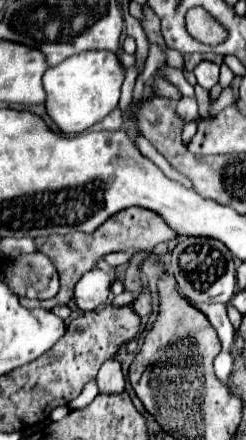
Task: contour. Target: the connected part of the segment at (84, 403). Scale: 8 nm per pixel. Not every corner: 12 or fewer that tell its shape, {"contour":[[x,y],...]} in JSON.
{"contour":[[95,380],[83,388],[69,408],[87,408],[95,400],[99,390]]}

